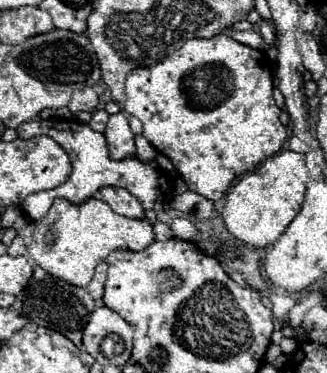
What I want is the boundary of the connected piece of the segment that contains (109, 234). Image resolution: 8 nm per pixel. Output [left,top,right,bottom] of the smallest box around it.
[28,197,154,287]

